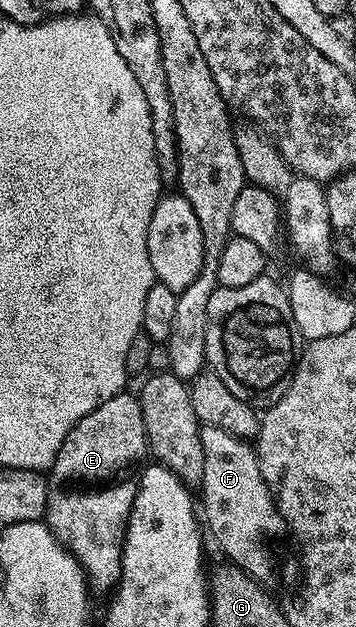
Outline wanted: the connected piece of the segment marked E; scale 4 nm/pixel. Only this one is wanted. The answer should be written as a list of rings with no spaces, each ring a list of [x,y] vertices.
[[[121,392],[104,399],[102,404],[94,408],[66,436],[62,448],[58,448],[58,456],[54,460],[48,478],[48,499],[46,500],[46,510],[43,521],[52,530],[52,535],[59,542],[68,547],[68,551],[80,561],[80,567],[88,579],[88,585],[93,591],[105,590],[111,591],[120,581],[120,557],[124,551],[124,530],[128,526],[128,517],[132,511],[128,498],[124,498],[124,508],[108,508],[106,520],[66,520],[66,510],[58,508],[60,496],[66,494],[84,494],[84,492],[104,492],[110,488],[116,488],[120,484],[138,484],[138,476],[130,476],[124,472],[118,472],[120,468],[126,466],[126,462],[134,460],[140,450],[140,425],[142,424],[142,408],[140,407],[139,397],[135,393]]]

